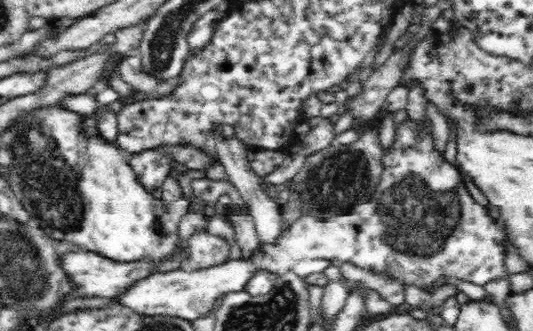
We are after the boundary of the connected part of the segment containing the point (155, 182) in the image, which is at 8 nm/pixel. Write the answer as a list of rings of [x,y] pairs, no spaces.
[[[158,149],[127,154],[127,161],[140,184],[151,192],[158,192],[171,174],[172,159]]]

